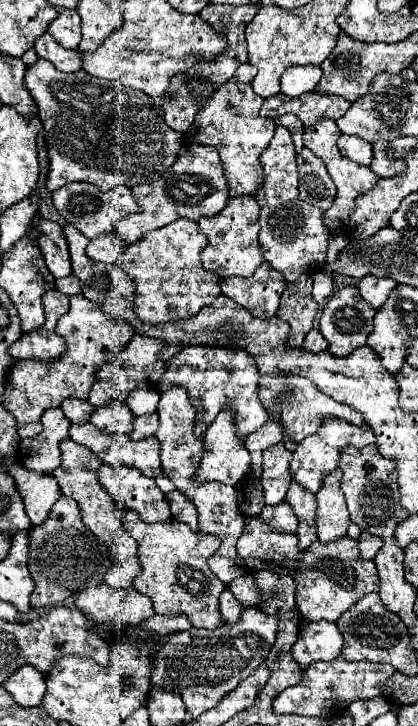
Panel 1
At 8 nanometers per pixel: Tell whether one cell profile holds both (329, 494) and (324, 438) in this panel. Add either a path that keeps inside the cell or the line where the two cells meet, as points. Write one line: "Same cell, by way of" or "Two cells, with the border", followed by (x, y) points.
Two cells, with the border (315, 495), (323, 486), (323, 479), (335, 471), (338, 466)

